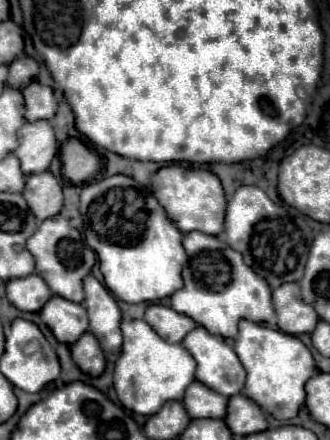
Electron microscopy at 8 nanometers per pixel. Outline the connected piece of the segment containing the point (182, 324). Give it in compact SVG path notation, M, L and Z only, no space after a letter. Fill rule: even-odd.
M152 304L148 306L144 320L166 340L166 342L182 342L184 336L196 328L196 322L186 316L176 312L170 306L164 304Z

